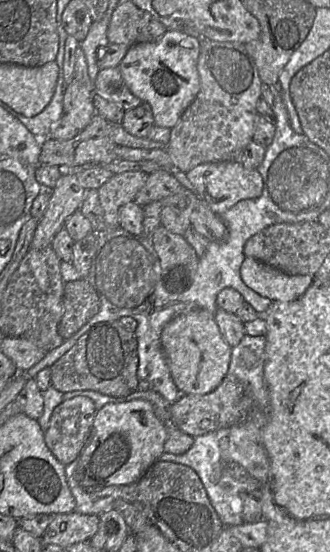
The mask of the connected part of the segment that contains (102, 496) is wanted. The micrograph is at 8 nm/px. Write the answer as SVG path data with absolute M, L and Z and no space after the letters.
M78 459L65 466L65 475L68 486L75 498L75 511L81 514L97 515L112 510L115 500L118 498L115 494L120 486L106 486L99 491L85 491L75 479Z

